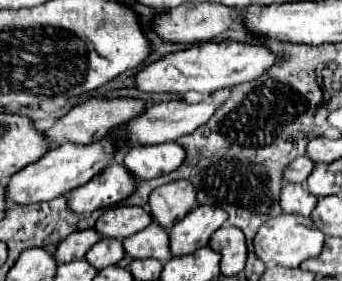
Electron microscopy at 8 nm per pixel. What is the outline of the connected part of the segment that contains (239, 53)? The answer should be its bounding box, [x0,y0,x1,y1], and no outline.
[133,40,277,94]

